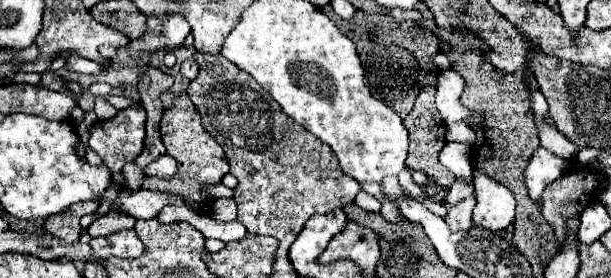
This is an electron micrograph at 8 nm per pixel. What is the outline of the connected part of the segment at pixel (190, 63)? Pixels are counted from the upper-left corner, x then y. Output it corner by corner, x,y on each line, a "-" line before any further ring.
188,58
188,60
180,66
180,74
182,74
184,78
188,78
188,80
194,80
194,78
198,76
198,64
196,64
196,60
194,60
194,58

